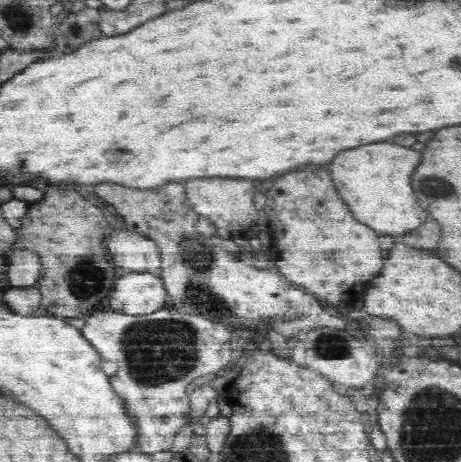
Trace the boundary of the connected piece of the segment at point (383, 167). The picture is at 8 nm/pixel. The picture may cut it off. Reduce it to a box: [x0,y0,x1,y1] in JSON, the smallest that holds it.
[328,142,428,239]

